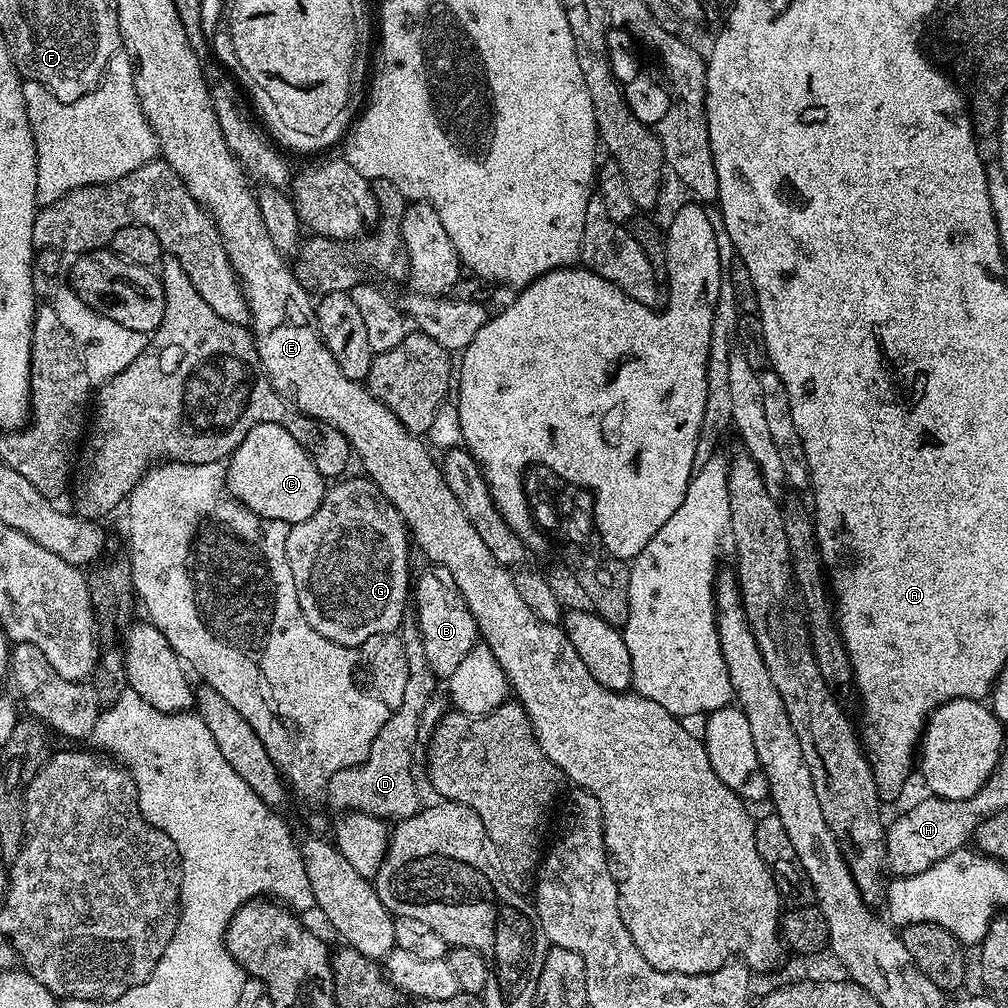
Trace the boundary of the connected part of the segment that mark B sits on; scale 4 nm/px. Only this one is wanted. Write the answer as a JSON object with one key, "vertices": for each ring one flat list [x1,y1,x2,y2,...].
{"vertices":[[437,564,425,567,425,572,414,580,414,623,420,629,424,657,437,678,447,678,458,670,466,654,478,643,476,623,454,582,450,570]]}

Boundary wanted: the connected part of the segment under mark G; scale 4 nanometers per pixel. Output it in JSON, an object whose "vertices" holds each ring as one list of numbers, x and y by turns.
{"vertices":[[367,478,348,479,333,483,336,485,325,491,318,510,314,510,306,522,289,527,286,558,290,562,290,574,294,574,298,606,302,606,306,622,310,622,322,638,330,638,330,642,356,650,366,638,374,638,374,634,396,632,405,619,404,607,410,604,410,533,398,510,381,494,376,484]]}

